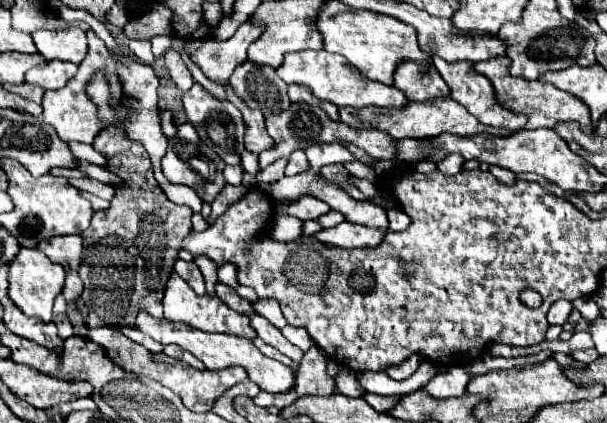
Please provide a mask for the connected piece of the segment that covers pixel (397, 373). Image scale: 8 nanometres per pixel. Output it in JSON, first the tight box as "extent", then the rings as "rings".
{"extent":[388,355,422,381],"rings":[[[412,355],[412,357],[408,357],[400,367],[390,369],[390,371],[388,371],[388,375],[390,375],[392,379],[398,379],[398,381],[408,379],[408,377],[418,369],[418,365],[420,365],[420,363],[422,363],[422,357],[420,357],[420,355]]]}

